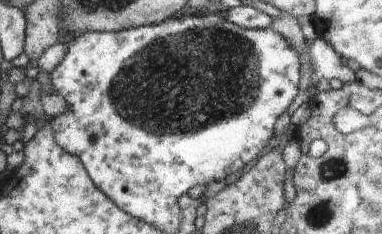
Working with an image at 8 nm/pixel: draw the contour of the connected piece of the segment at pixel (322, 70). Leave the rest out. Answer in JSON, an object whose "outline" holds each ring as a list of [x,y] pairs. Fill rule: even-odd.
{"outline":[[[317,37],[310,44],[310,57],[315,75],[311,86],[315,85],[319,78],[339,78],[341,82],[355,80],[355,72],[341,62],[341,57],[324,38]]]}

